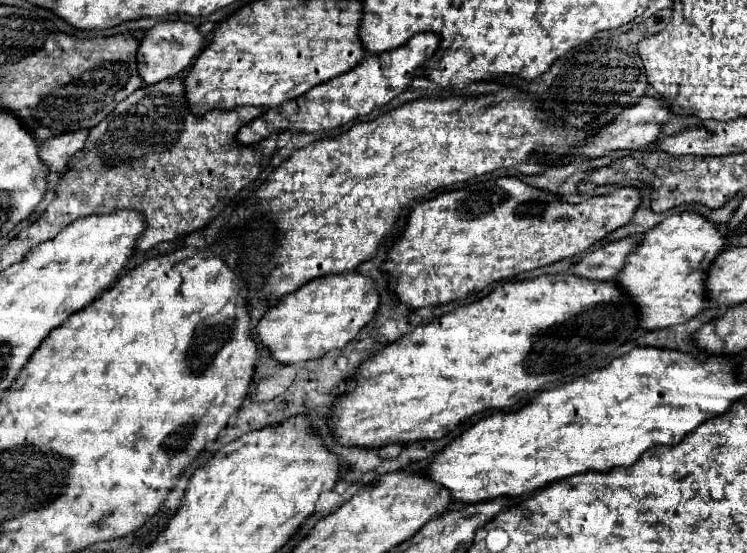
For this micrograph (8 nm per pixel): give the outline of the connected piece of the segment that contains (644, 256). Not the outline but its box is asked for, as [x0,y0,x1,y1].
[617,211,727,329]

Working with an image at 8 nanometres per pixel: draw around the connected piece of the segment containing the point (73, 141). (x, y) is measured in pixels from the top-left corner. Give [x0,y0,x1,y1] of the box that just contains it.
[41,129,89,173]

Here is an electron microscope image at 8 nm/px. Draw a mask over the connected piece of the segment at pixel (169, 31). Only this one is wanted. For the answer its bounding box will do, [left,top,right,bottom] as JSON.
[137,21,203,85]

